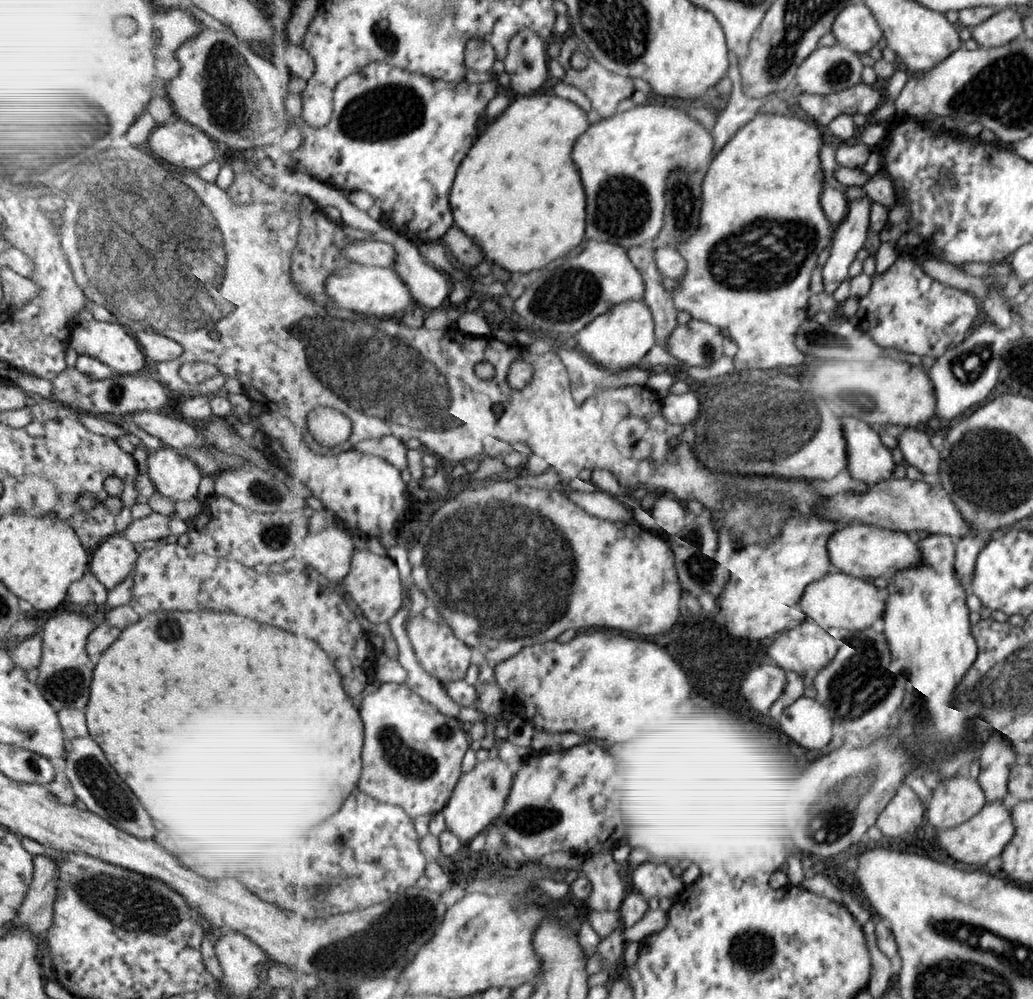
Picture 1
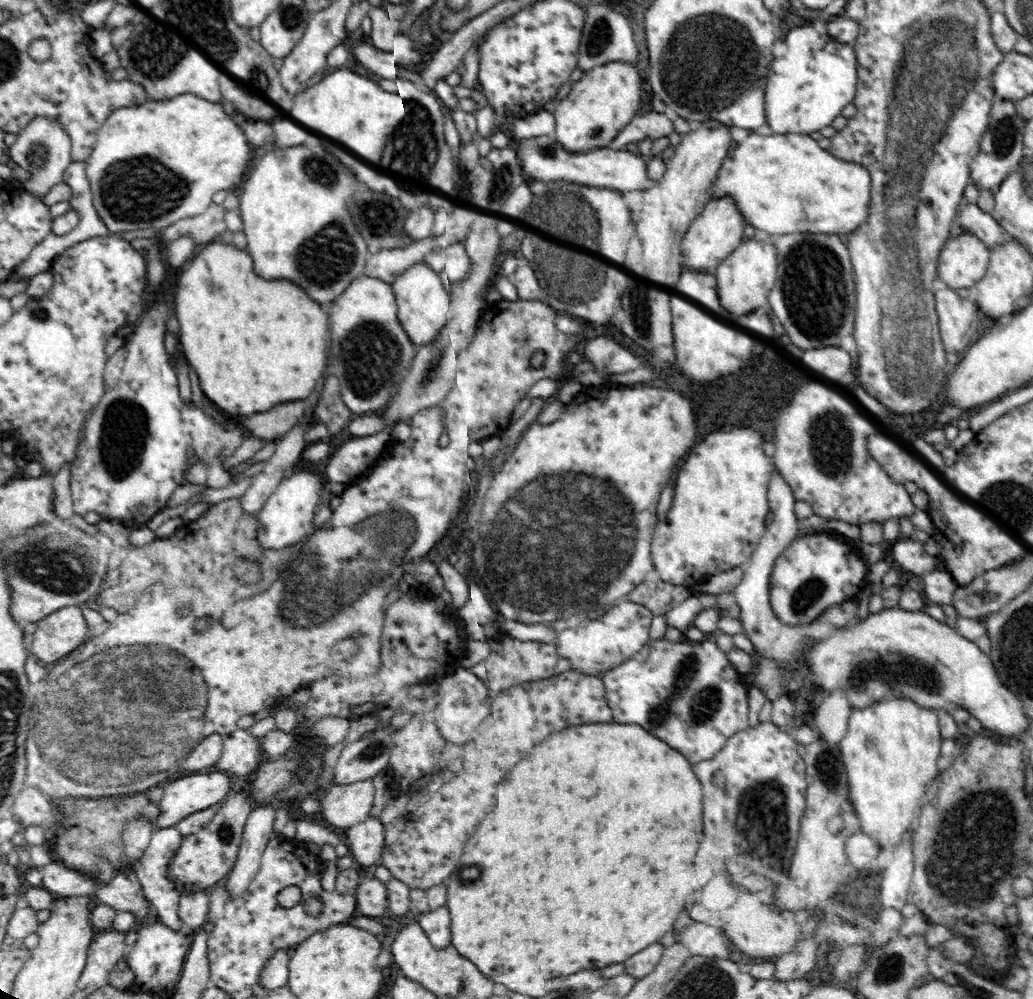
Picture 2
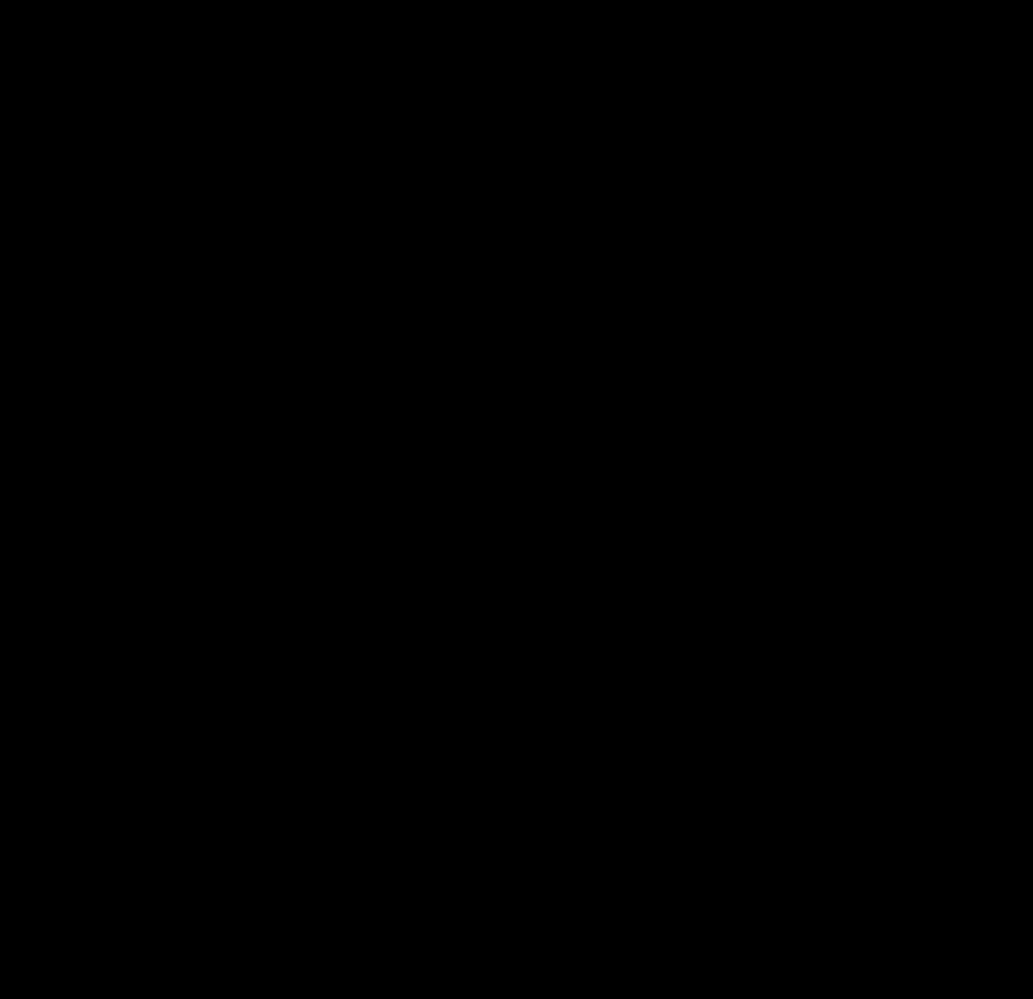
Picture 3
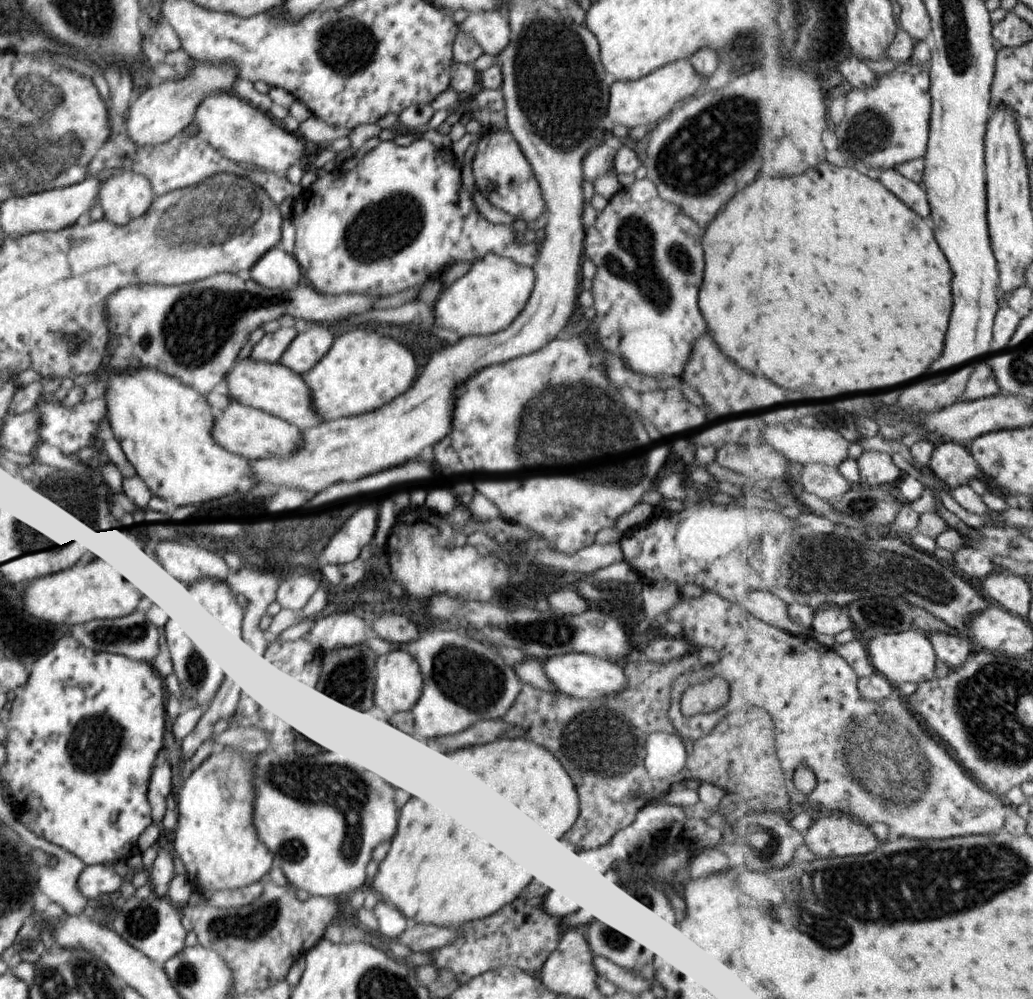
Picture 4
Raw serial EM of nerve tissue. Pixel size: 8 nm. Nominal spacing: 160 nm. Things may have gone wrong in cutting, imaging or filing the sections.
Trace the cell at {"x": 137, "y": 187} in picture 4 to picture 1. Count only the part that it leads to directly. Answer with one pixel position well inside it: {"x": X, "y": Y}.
{"x": 955, "y": 801}

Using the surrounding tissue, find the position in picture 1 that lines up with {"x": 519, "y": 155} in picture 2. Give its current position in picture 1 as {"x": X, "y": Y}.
{"x": 819, "y": 345}

